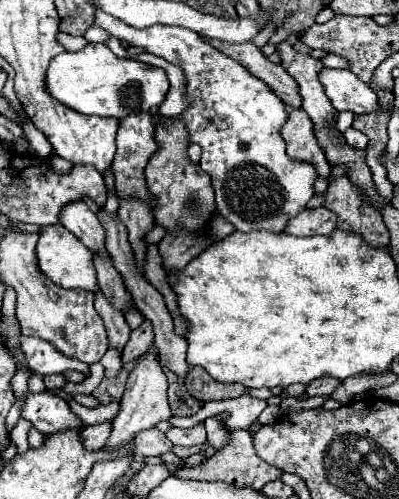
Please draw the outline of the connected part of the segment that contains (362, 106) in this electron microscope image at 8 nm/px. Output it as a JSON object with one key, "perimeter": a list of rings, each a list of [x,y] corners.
{"perimeter":[[[322,68],[320,82],[324,84],[326,94],[338,112],[342,110],[350,110],[354,114],[382,112],[382,106],[374,90],[350,70]]]}

